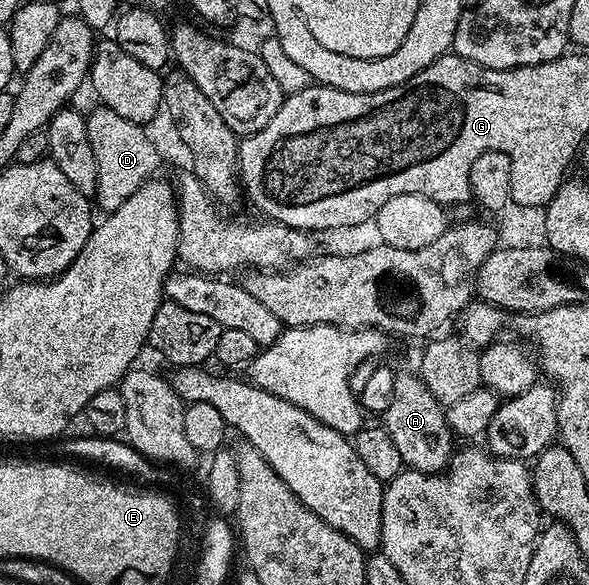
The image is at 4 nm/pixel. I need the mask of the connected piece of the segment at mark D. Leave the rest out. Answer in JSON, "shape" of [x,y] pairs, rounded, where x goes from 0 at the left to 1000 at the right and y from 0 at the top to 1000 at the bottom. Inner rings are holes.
{"shape":[[[163,179],[154,191],[146,191],[144,202],[151,248],[158,248],[158,268],[165,268],[165,323],[158,340],[177,354],[177,362],[187,364],[226,337],[226,330],[233,330],[233,323],[239,323],[268,294],[263,291],[273,285],[273,274],[248,234],[244,219],[205,200],[205,193]]]}

